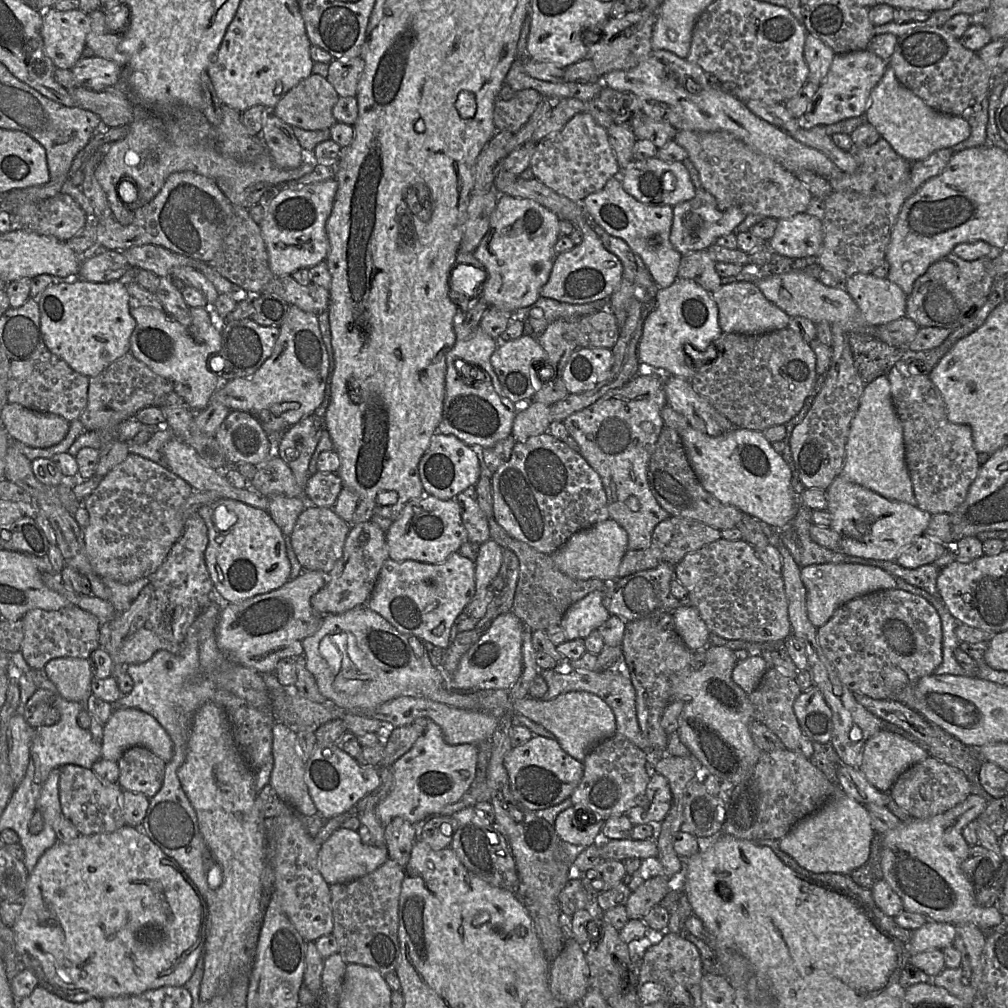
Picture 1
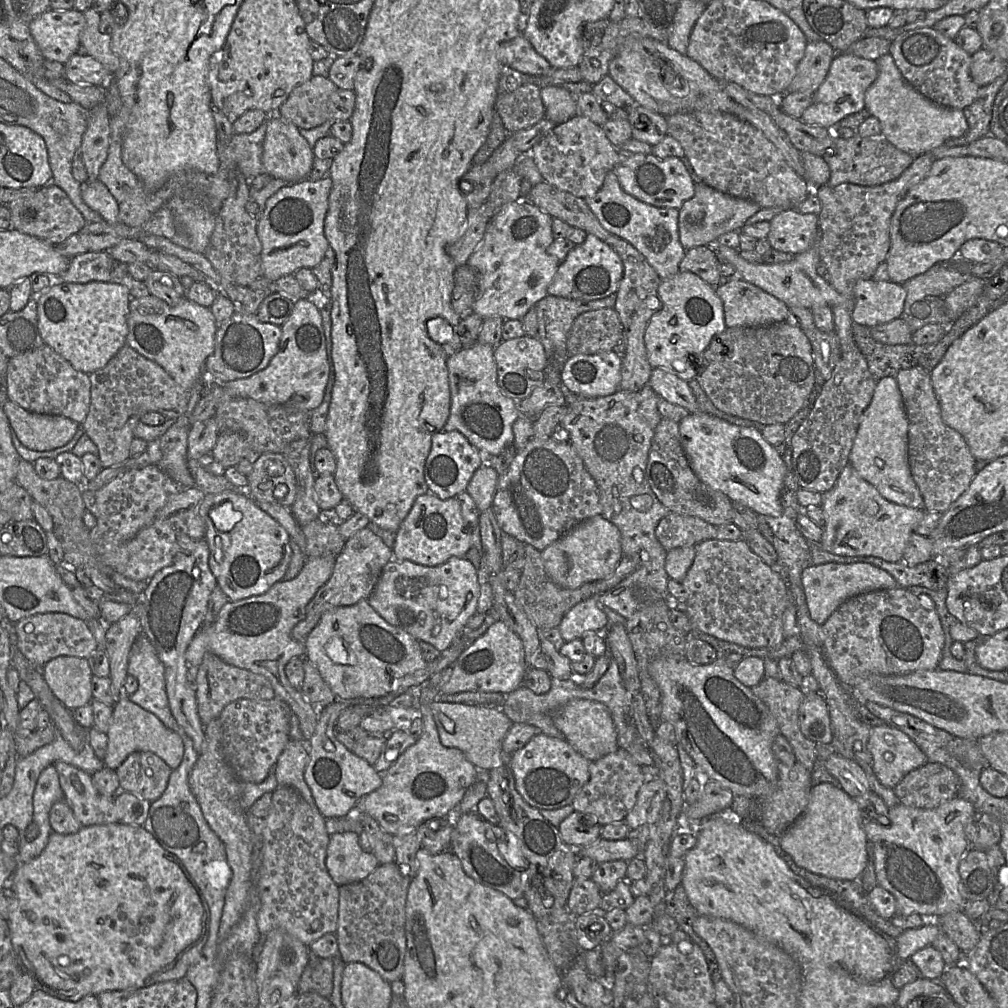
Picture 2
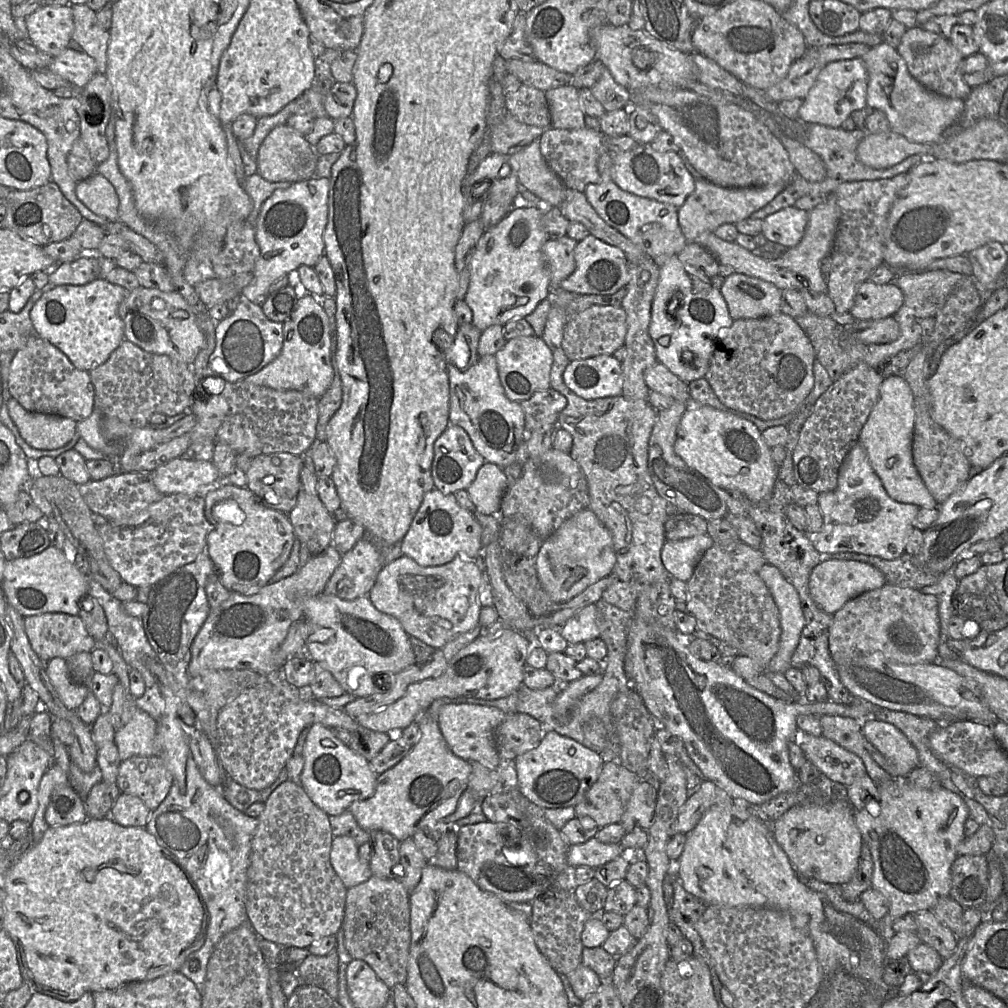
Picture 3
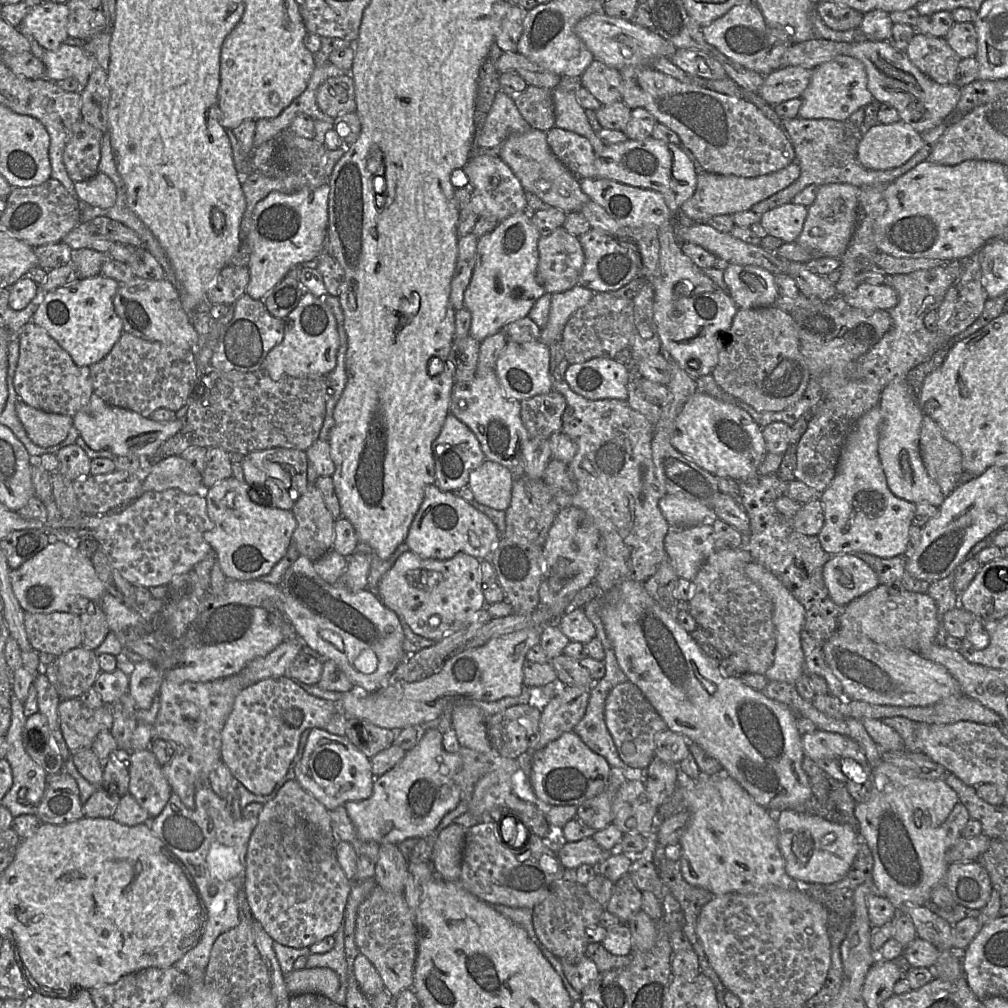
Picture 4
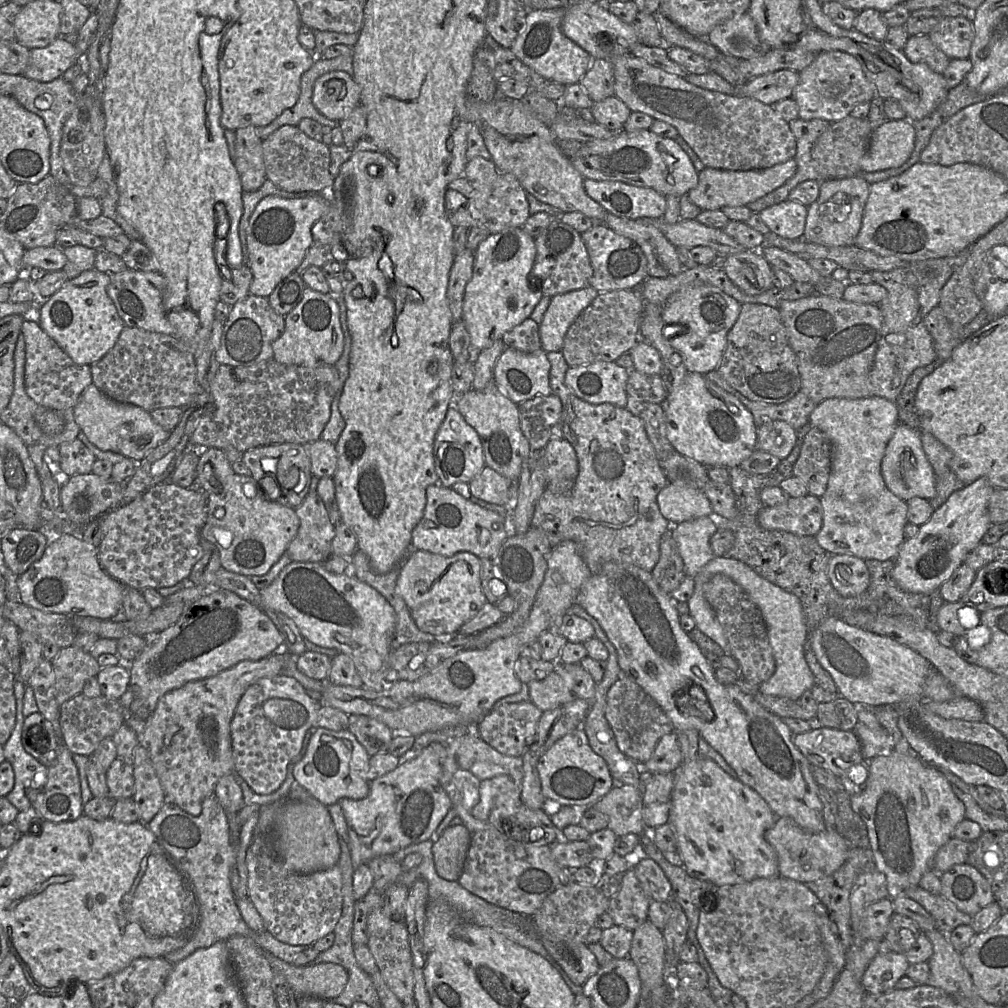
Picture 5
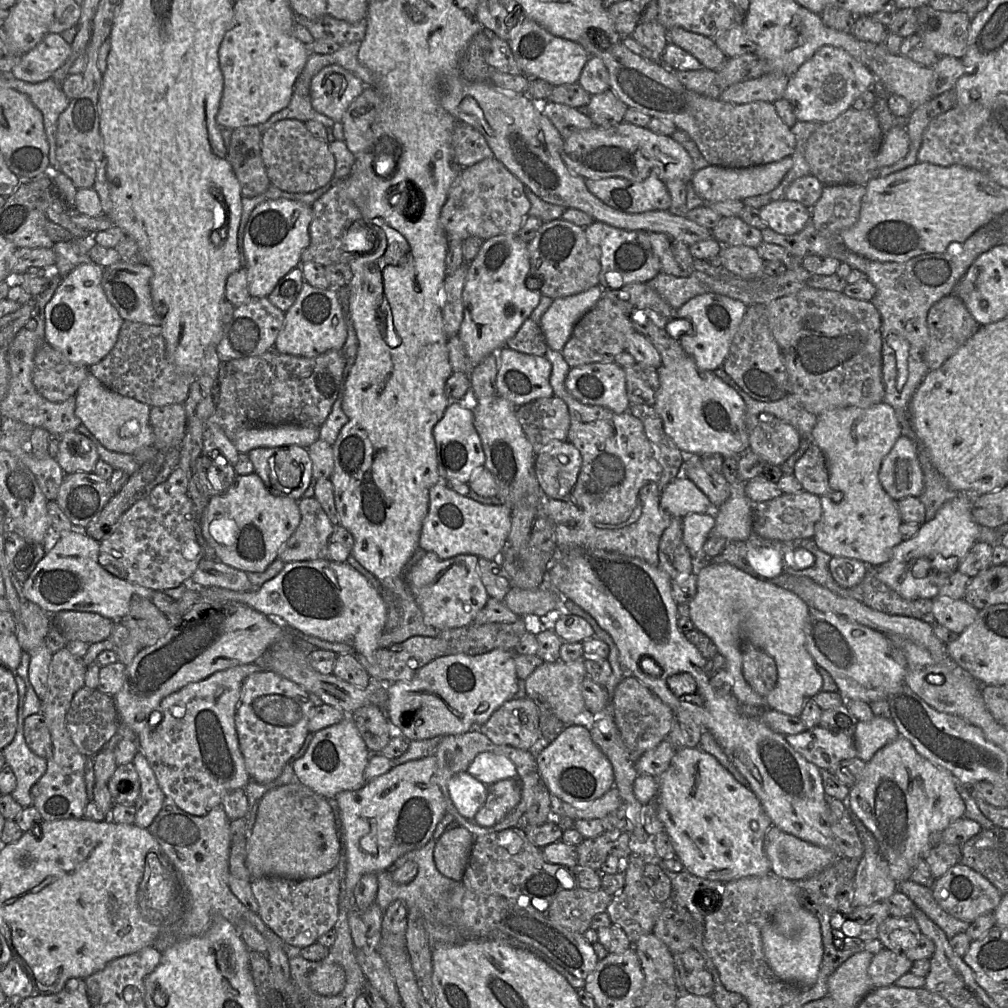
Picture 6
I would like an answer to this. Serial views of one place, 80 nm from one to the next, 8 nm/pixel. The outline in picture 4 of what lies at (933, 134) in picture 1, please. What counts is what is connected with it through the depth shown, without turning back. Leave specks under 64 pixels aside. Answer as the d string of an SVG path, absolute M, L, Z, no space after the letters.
M887 41L850 43L846 55L860 60L865 66L868 89L874 100L892 105L898 111L900 120L919 133L941 124L958 104L961 96L958 86L933 81L914 66L905 51L896 49Z

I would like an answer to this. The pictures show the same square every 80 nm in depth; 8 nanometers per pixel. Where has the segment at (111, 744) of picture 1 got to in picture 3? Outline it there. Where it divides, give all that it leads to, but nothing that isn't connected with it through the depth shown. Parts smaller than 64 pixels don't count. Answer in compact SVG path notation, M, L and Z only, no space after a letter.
M136 706L130 721L114 734L113 742L121 762L133 756L156 756L156 728L157 721Z

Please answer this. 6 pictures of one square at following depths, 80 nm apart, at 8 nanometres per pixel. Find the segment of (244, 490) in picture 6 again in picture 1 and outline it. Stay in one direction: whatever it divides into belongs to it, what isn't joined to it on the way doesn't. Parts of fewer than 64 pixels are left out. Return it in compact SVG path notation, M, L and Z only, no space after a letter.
M223 497L202 505L198 513L208 529L206 566L224 603L240 602L276 590L290 580L285 538L268 511Z

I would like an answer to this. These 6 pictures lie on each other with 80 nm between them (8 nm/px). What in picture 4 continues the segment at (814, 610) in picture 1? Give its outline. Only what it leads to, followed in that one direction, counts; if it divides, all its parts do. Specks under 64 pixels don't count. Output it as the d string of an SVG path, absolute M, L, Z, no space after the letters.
M851 554L832 556L824 565L823 578L830 598L840 606L879 586L875 571Z

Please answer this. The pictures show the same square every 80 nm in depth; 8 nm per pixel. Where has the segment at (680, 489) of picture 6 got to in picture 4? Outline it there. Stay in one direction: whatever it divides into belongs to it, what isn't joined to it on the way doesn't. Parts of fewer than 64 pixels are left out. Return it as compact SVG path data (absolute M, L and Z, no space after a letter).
M666 494L661 498L659 508L671 527L696 526L717 519L713 509L673 494Z

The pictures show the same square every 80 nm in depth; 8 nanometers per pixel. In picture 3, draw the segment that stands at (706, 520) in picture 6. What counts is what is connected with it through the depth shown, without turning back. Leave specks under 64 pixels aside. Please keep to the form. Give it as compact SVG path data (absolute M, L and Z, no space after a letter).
M709 534L697 535L678 541L665 540L661 557L670 577L687 582L704 553L713 546Z

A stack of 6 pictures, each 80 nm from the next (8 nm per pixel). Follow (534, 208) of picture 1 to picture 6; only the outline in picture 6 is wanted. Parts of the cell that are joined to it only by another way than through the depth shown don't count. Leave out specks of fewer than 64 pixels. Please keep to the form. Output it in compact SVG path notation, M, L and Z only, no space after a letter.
M511 234L498 235L485 240L476 257L468 264L468 274L462 295L463 320L458 336L466 354L475 365L505 347L506 342L516 334L538 305L541 293L534 279L529 277L529 272L530 259L527 243L518 235Z

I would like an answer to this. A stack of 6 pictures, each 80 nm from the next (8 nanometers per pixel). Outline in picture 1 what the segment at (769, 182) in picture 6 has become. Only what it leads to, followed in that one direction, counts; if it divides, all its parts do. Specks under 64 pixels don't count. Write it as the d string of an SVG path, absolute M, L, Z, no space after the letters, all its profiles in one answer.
M702 187L697 190L694 198L673 207L670 241L683 256L693 251L708 249L721 236L734 232L746 216L746 213L735 207L719 209L716 198Z

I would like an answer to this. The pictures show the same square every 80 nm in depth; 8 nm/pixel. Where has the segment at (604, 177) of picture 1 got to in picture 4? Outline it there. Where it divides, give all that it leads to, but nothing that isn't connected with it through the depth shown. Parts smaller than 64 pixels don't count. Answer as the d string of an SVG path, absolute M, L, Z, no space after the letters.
M554 126L546 132L553 154L577 177L597 178L595 153L590 141L577 133Z

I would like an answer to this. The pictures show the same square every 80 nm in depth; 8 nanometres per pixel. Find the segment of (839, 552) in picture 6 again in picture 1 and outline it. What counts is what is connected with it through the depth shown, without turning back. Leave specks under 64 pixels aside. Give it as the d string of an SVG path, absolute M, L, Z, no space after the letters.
M838 475L826 490L827 511L831 514L830 527L840 536L840 551L849 556L880 561L896 561L899 555L919 536L925 534L932 515L917 506L889 500L878 493Z

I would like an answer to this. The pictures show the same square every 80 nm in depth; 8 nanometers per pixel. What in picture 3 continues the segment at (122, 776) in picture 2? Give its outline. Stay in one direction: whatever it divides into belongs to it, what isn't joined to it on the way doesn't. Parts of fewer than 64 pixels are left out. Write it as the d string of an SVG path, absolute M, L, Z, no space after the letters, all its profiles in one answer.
M133 756L121 762L116 784L121 793L140 798L155 810L168 795L173 777L157 756Z

